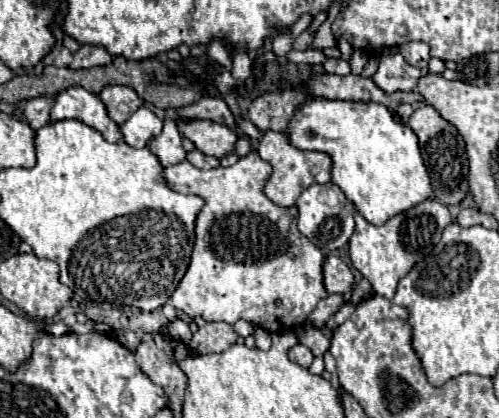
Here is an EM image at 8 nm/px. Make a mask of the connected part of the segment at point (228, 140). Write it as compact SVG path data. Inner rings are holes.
M198 120L198 122L178 122L178 128L186 138L194 142L194 146L218 160L234 152L238 134L234 128L228 128L226 124L210 122L210 120Z

